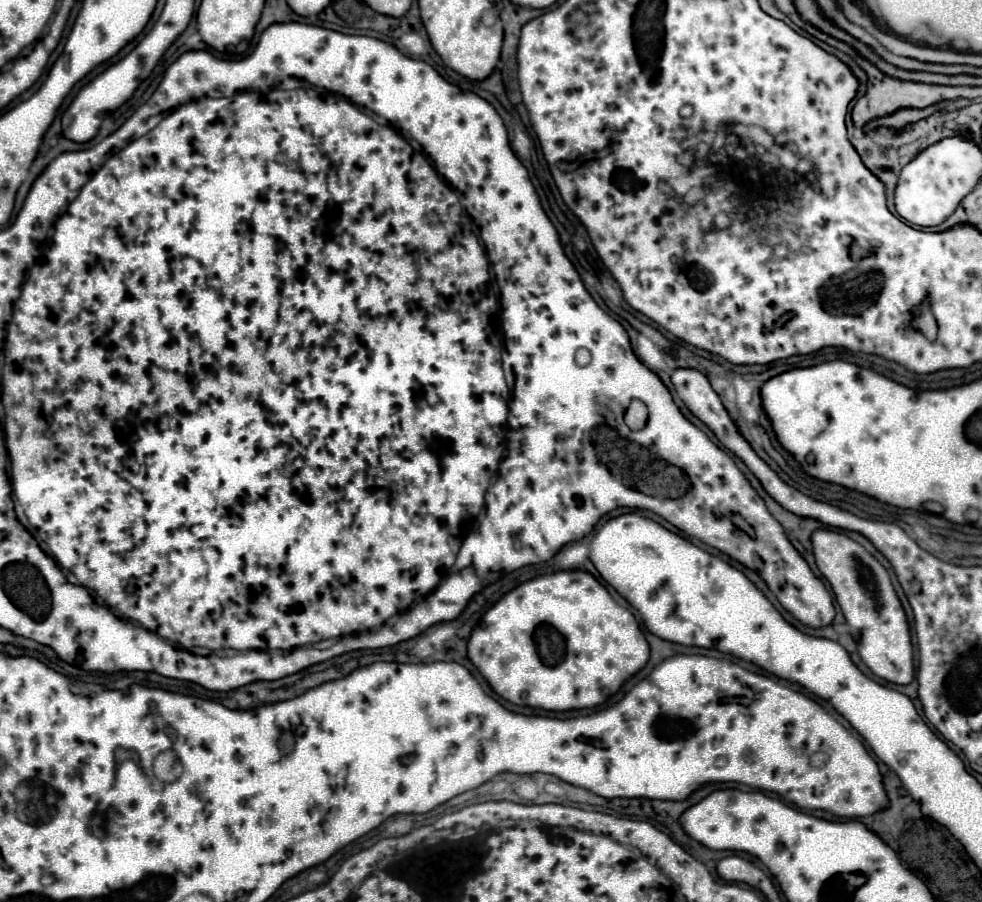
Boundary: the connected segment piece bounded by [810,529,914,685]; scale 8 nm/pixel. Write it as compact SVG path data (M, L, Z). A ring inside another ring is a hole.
M816 529L810 541L816 567L832 585L836 601L850 627L850 635L858 643L862 661L880 679L894 685L908 685L914 679L910 629L888 571L860 543L838 531Z

